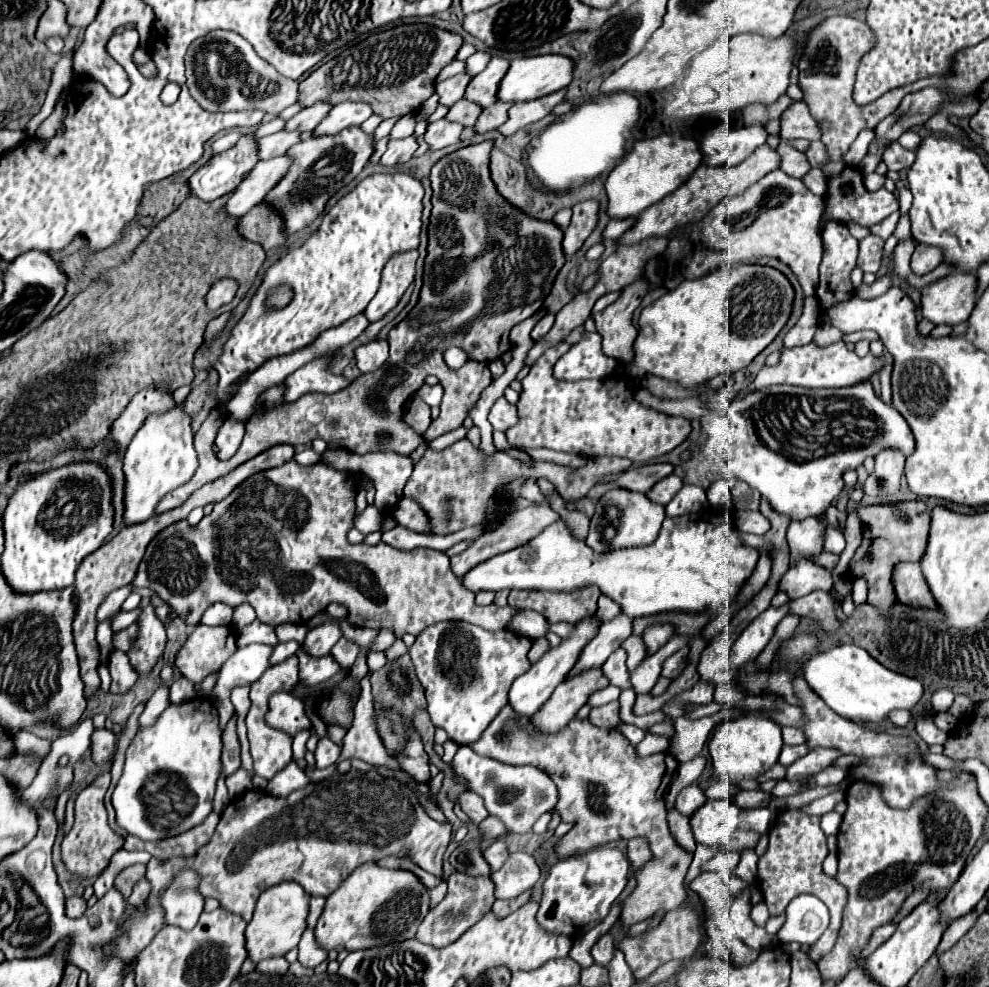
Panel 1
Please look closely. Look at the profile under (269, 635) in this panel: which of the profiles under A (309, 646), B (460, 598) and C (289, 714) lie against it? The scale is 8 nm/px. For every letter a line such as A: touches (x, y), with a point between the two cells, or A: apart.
A: apart
B: touches (265, 623)
C: apart

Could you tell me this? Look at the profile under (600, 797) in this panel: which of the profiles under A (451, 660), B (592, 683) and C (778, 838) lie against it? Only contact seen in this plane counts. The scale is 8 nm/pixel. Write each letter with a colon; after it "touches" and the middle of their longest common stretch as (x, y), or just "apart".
A: touches (490, 723)
B: touches (544, 730)
C: apart

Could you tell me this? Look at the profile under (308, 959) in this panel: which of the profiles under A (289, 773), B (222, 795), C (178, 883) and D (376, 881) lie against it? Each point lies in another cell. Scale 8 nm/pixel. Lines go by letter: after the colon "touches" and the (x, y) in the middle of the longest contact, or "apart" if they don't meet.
A: apart
B: apart
C: apart
D: touches (317, 941)

